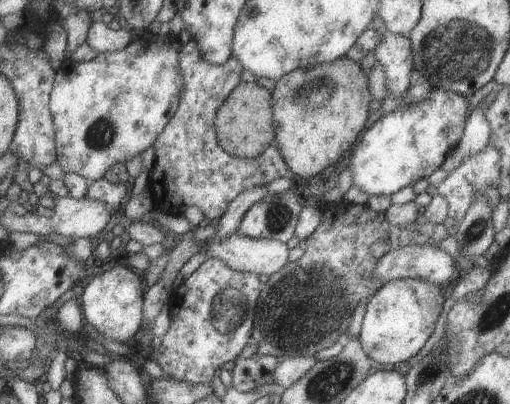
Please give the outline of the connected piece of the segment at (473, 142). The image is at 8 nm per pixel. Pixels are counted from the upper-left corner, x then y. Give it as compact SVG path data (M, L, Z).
M479 103L465 120L465 127L458 144L446 153L441 164L442 171L453 171L472 153L481 151L489 141L489 126L482 114L483 105Z

